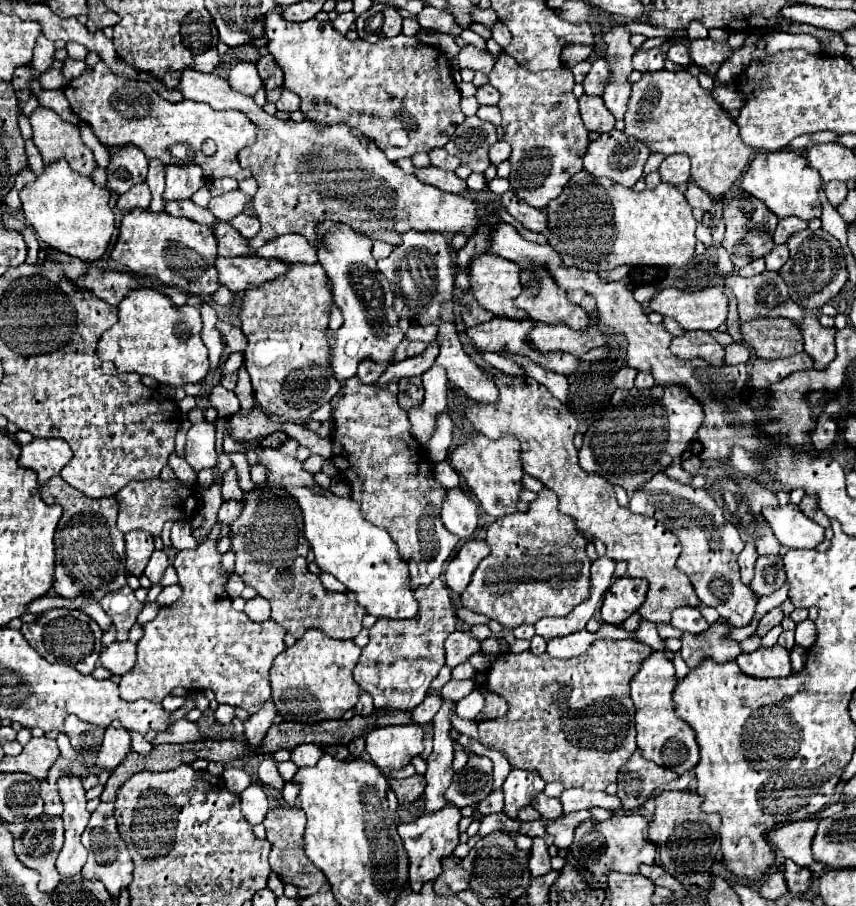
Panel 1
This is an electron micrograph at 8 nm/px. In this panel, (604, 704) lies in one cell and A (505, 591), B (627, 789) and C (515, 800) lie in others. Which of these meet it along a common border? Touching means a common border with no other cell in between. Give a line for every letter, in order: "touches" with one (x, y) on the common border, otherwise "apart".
A: apart
B: touches (624, 763)
C: touches (532, 770)

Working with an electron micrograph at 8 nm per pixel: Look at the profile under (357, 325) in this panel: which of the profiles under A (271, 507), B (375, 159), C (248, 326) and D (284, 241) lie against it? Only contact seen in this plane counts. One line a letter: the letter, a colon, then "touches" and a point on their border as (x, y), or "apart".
A: apart
B: touches (350, 227)
C: touches (333, 373)
D: touches (316, 253)

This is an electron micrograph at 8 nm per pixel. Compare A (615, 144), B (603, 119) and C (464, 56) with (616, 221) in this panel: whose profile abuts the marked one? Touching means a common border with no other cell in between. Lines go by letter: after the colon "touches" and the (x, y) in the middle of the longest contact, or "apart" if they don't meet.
A: touches (608, 178)
B: apart
C: apart

